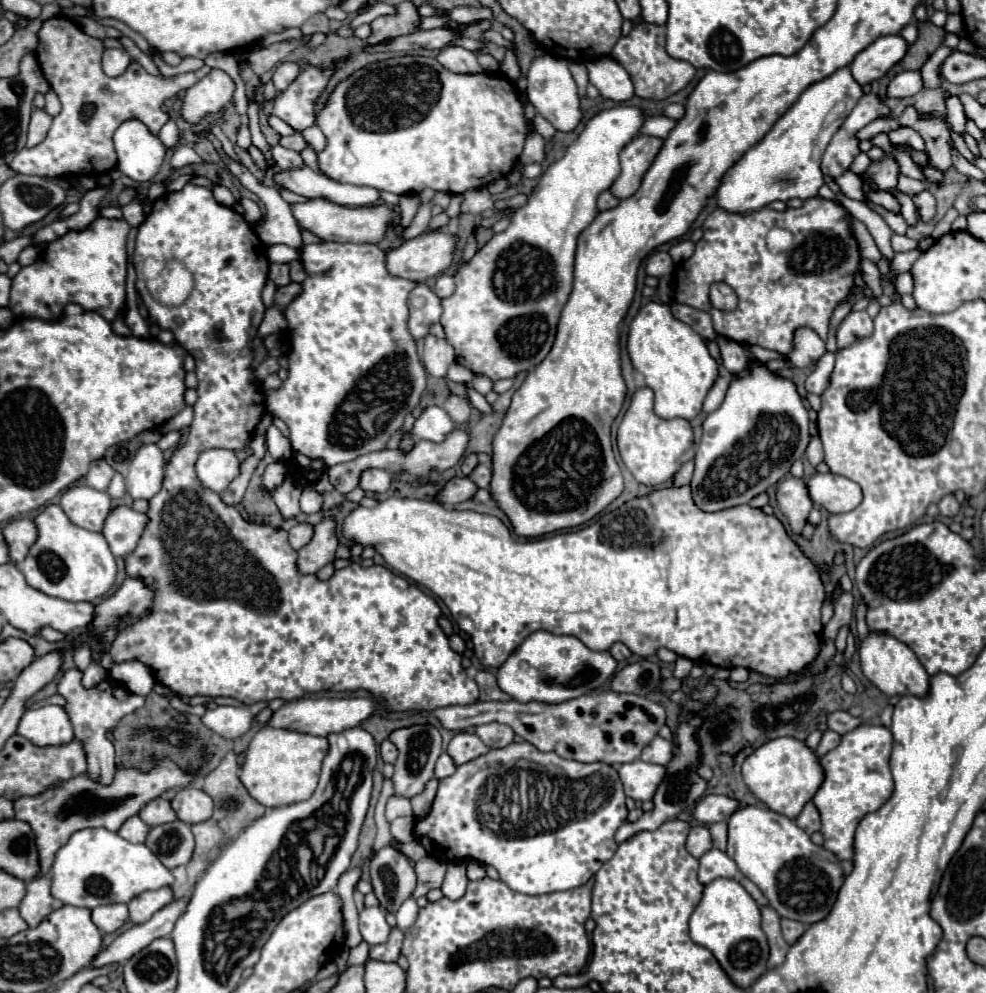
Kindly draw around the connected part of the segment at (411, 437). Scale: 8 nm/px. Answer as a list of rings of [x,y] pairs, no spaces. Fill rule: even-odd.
[[[426,407],[420,417],[414,421],[410,431],[404,431],[398,449],[400,451],[410,451],[414,447],[414,443],[426,439],[426,441],[434,441],[440,443],[446,439],[446,435],[454,429],[454,423],[450,419],[450,415],[442,409],[442,407]]]

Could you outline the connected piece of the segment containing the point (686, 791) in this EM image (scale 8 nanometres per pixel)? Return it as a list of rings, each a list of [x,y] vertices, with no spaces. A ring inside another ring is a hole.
[[[686,715],[680,723],[680,729],[678,729],[678,743],[676,743],[676,751],[674,751],[674,759],[668,763],[666,767],[666,777],[662,781],[662,785],[658,787],[656,795],[654,795],[654,809],[644,813],[636,823],[624,823],[618,831],[616,831],[616,843],[624,843],[628,839],[632,839],[634,835],[642,833],[642,831],[654,831],[658,829],[664,821],[668,819],[680,819],[680,817],[686,817],[694,803],[704,795],[706,791],[706,781],[702,777],[698,777],[694,773],[694,769],[700,765],[700,759],[698,759],[698,741],[694,737],[694,733],[698,731],[702,719],[696,715]]]

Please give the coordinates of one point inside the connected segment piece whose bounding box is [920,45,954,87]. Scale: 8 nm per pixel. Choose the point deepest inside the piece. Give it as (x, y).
(930, 74)

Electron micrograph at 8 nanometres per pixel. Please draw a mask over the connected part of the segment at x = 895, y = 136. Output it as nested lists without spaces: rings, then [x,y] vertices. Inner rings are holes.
[[[902,127],[898,131],[892,131],[890,133],[890,141],[892,143],[908,143],[912,149],[918,149],[918,151],[924,151],[924,139],[910,127]]]

